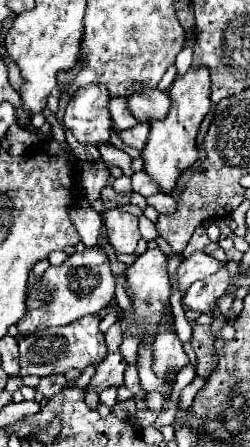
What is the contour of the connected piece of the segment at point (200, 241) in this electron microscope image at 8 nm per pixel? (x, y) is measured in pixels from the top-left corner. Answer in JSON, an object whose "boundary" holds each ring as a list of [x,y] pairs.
{"boundary":[[[198,226],[198,228],[194,230],[190,242],[188,242],[186,248],[182,250],[182,254],[184,254],[184,258],[190,258],[194,252],[204,250],[208,244],[210,244],[210,238],[208,238],[208,234],[206,234],[206,228],[204,228],[204,226]]]}

